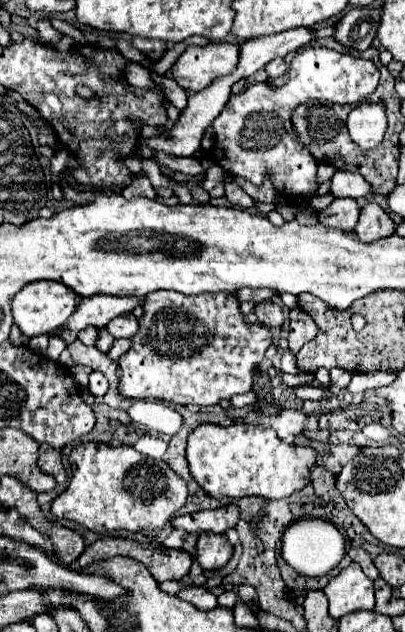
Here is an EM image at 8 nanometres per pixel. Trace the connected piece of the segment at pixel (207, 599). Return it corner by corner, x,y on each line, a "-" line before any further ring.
188,586
178,594
182,600
194,604
198,610
212,610
216,608
216,596
212,592
208,592
206,588
198,588
198,586

